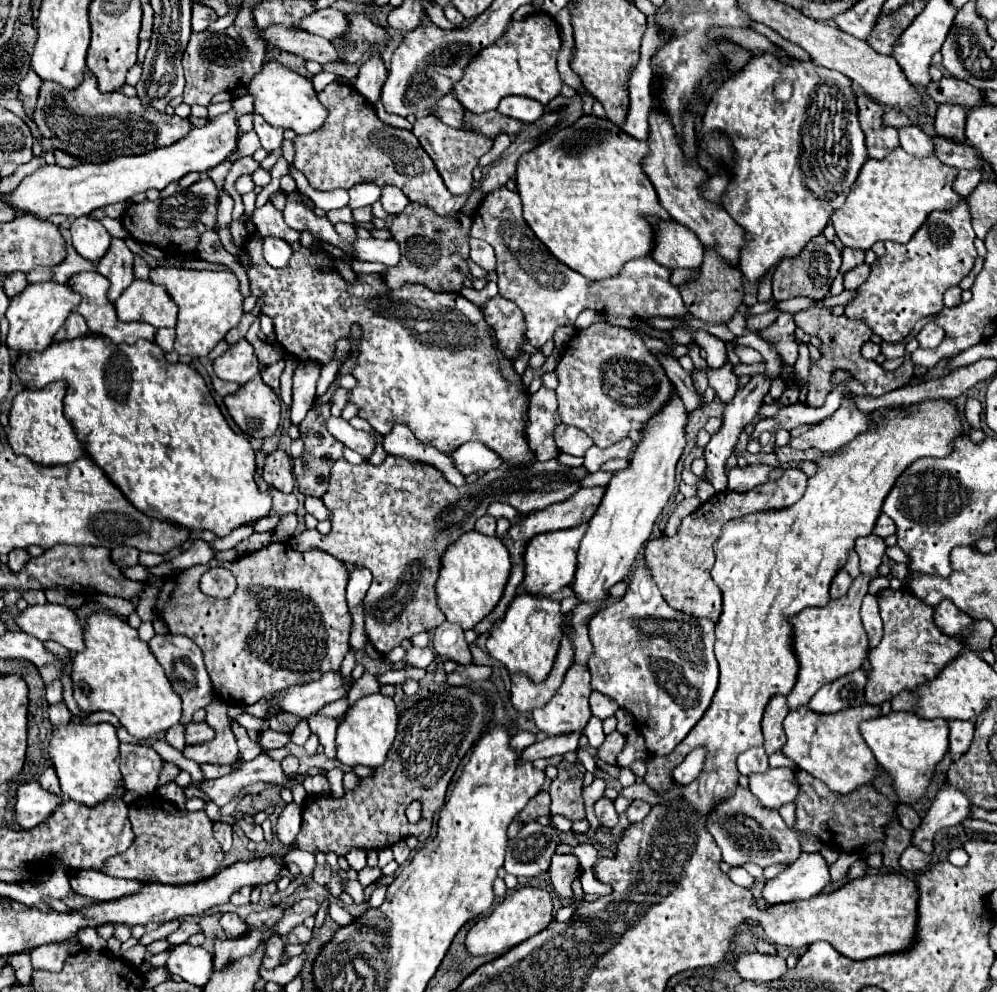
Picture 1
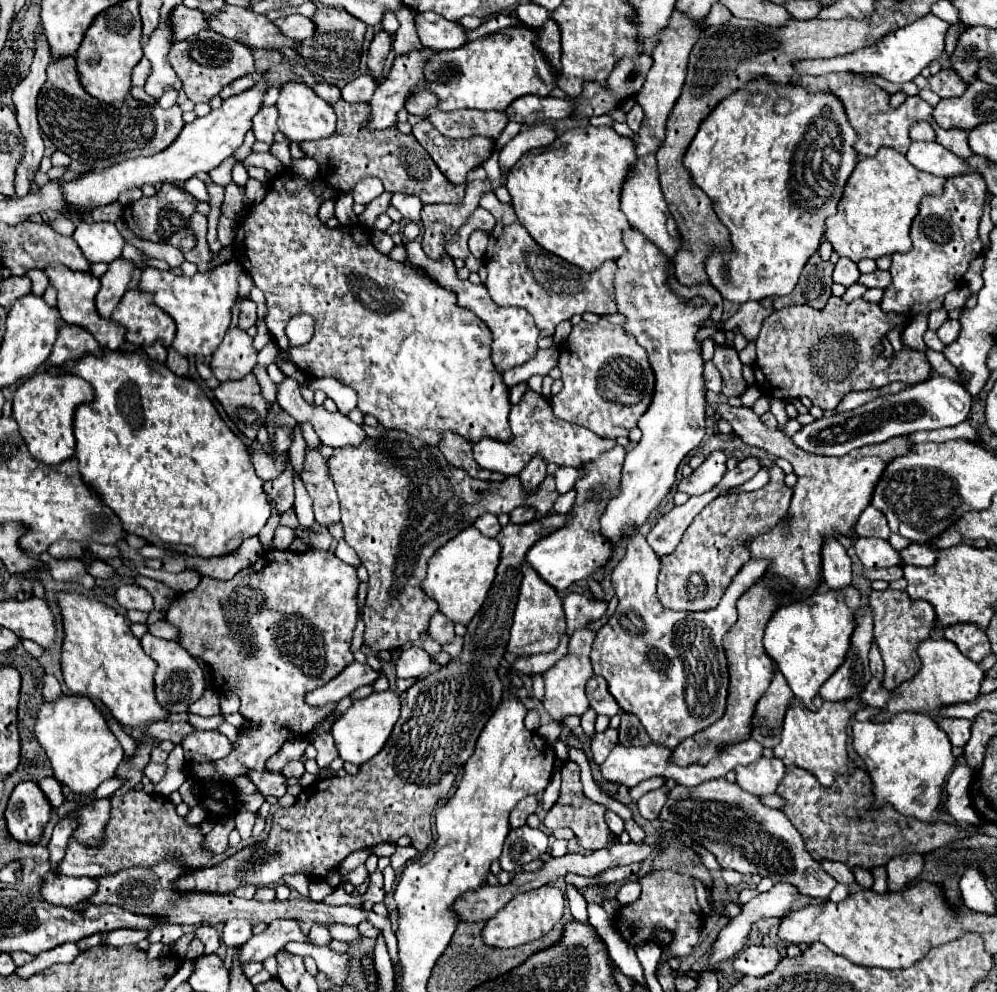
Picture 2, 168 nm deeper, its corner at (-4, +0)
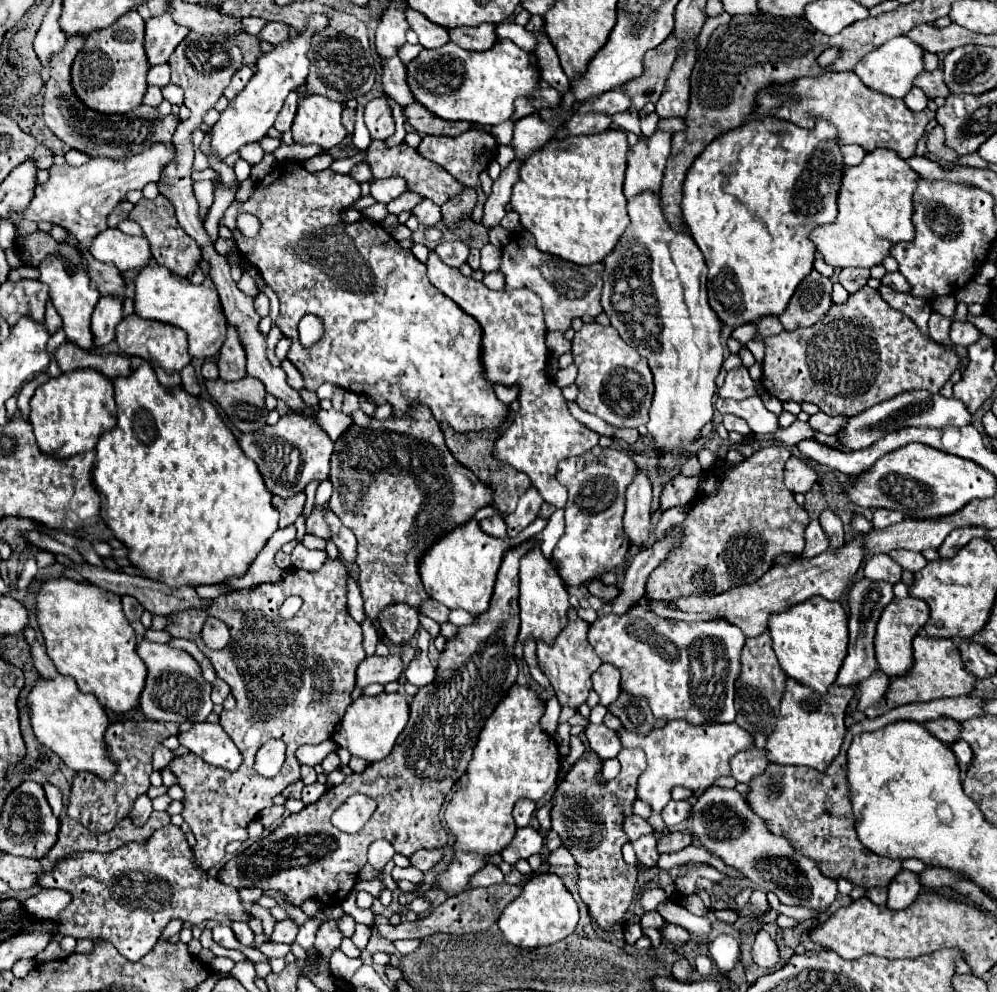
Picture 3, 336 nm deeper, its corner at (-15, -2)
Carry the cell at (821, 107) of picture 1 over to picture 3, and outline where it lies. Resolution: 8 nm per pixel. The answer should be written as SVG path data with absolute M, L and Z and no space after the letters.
M765 116L765 118L751 118L745 124L741 124L739 128L727 130L723 134L719 134L705 150L703 154L693 162L693 166L687 172L685 184L683 184L683 218L685 224L689 226L689 232L693 234L695 244L699 246L699 250L705 256L707 268L709 268L709 280L707 280L707 288L709 288L709 302L711 308L719 314L721 322L727 326L743 326L749 322L757 322L761 316L773 314L779 316L785 308L787 302L791 300L795 288L799 286L799 282L813 270L813 262L815 262L815 254L817 248L811 242L809 234L813 228L821 226L821 224L829 224L837 218L837 196L839 196L839 186L843 180L843 170L845 170L845 162L843 162L843 152L841 152L843 144L837 138L837 128L827 122L825 118L815 118L815 128L805 130L793 122L783 122L783 118L773 118L773 116Z

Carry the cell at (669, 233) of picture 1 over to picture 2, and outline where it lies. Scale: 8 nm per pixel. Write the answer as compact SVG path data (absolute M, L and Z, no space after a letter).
M646 154L638 160L632 162L630 174L622 184L622 194L620 194L620 210L626 214L628 222L638 228L646 238L650 238L668 258L672 258L678 248L680 248L680 234L676 228L676 222L672 220L664 194L660 190L658 182L658 170L656 170L656 158L654 154Z

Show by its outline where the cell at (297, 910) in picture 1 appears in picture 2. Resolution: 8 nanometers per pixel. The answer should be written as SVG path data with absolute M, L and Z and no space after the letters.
M274 920L266 926L264 932L252 936L242 948L240 948L240 964L258 960L262 962L268 956L276 956L278 950L284 948L286 942L306 942L308 938L302 934L296 920Z

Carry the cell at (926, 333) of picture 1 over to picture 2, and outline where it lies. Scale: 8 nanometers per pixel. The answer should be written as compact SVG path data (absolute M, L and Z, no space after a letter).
M946 320L938 330L936 330L938 338L944 342L944 344L952 344L958 334L960 334L960 322L958 320Z

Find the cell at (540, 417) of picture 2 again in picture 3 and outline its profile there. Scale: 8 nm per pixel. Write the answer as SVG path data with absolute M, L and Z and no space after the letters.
M429 250L427 270L433 286L481 324L483 366L487 366L487 378L495 384L521 386L521 410L515 414L513 424L503 432L503 436L495 440L493 458L525 472L531 478L531 484L543 494L545 502L563 508L567 504L567 490L563 490L557 480L557 464L565 458L581 456L595 448L599 444L599 434L571 416L561 390L555 386L553 378L545 374L549 350L545 344L547 330L537 294L531 294L531 290L489 290L483 282L463 276L459 268L447 266L435 250Z

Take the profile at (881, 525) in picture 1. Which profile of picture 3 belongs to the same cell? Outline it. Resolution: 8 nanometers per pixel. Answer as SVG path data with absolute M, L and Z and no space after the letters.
M879 508L879 510L875 510L873 512L873 528L875 530L883 530L883 528L887 528L887 526L891 526L891 524L897 524L897 522L901 522L903 520L903 514L899 514L899 512L893 512L893 510L883 510L883 508Z

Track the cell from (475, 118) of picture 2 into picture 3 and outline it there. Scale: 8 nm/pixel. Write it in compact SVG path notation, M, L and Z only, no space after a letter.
M417 104L415 106L407 106L405 108L407 114L407 122L419 132L419 134L433 134L433 136L459 136L467 130L473 128L471 122L451 122L451 120L443 120L437 118L435 114L431 114L425 106Z

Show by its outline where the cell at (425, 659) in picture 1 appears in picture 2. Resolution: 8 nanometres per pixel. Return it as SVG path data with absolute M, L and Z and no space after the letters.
M412 646L404 650L396 660L396 676L398 678L420 678L430 672L430 656L420 648Z

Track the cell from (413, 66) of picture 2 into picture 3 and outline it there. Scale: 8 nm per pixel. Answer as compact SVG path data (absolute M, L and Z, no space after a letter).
M387 96L369 100L363 116L365 116L365 124L367 124L373 140L385 140L395 132L395 122L393 122L393 114L391 114L391 106L387 102Z

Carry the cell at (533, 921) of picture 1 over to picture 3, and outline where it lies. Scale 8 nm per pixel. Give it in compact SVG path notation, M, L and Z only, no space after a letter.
M543 872L533 876L525 882L525 888L519 898L515 898L501 914L499 928L507 942L521 948L539 948L555 944L563 938L567 938L579 922L579 908L569 890L565 888L563 880L555 874Z

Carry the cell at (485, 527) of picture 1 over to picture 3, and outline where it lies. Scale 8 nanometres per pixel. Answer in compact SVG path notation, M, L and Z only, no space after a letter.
M493 516L493 518L483 518L479 522L479 526L483 528L483 532L495 536L495 538L507 538L507 524L501 516Z

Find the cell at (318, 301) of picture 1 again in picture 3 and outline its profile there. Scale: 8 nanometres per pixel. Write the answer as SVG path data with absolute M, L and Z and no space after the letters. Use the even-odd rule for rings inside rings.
M281 162L257 184L247 202L233 202L221 218L221 224L231 228L239 252L259 270L265 284L273 288L281 302L277 326L293 342L287 358L303 374L307 390L317 390L323 382L333 382L367 396L375 406L391 404L393 418L409 416L413 404L425 404L439 424L445 422L455 432L499 430L509 418L509 406L497 398L493 382L485 376L481 360L483 330L479 322L451 298L435 290L427 278L427 266L411 250L401 248L379 222L369 218L353 224L341 222L341 212L359 194L359 184L349 174L335 174L331 170L307 172L299 162ZM241 212L259 218L261 230L255 238L247 238L237 230L237 214ZM305 314L317 314L325 324L323 338L311 348L303 348L297 340L297 324Z

